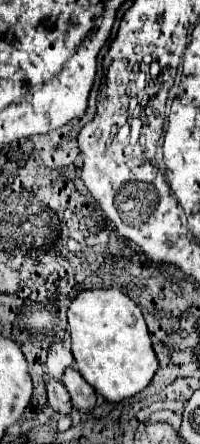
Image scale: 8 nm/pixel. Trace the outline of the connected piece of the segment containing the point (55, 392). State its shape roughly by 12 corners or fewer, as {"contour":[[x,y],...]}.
{"contour":[[46,381],[48,405],[62,415],[72,413],[68,391],[60,381]]}

